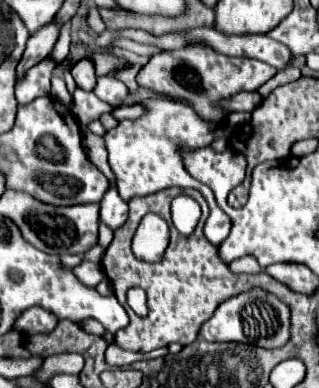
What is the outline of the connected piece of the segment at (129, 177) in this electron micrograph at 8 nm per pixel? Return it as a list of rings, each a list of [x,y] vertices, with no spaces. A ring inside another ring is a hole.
[[[145,99],[139,105],[145,109],[139,119],[123,119],[115,129],[107,131],[103,137],[109,153],[107,161],[111,165],[111,171],[115,173],[121,199],[131,201],[133,197],[153,195],[173,185],[205,189],[205,199],[211,209],[211,217],[205,223],[205,235],[211,239],[211,243],[219,245],[229,235],[231,221],[217,207],[213,191],[187,173],[183,163],[183,151],[197,151],[211,145],[211,141],[217,137],[229,137],[231,127],[227,125],[227,131],[223,131],[223,127],[211,127],[211,123],[203,123],[203,119],[199,119],[195,111],[191,111],[191,107],[187,109],[185,105],[165,99]]]

